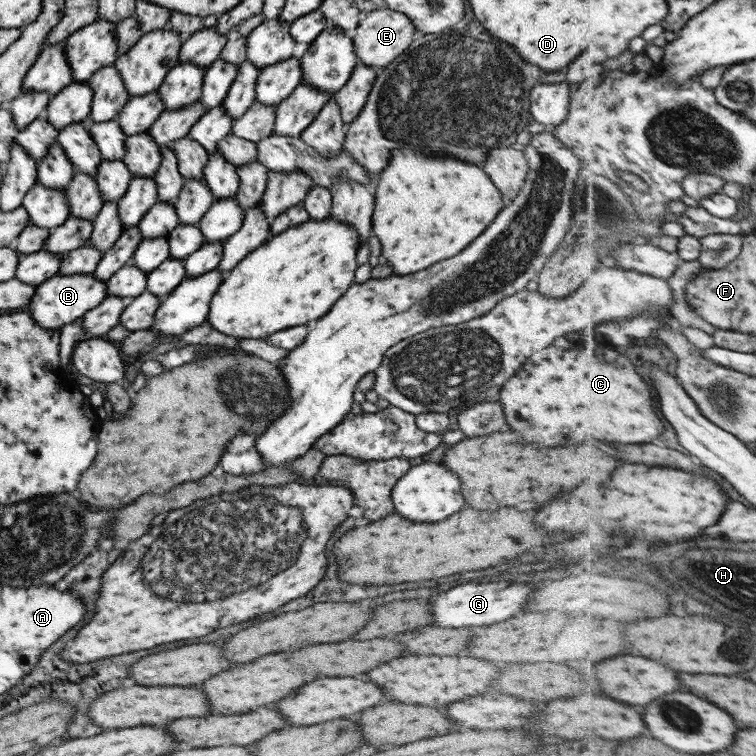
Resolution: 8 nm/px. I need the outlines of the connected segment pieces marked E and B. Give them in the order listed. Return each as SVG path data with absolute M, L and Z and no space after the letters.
M387 8L371 10L361 15L357 28L354 29L352 40L354 41L354 53L358 62L376 71L394 65L394 60L408 48L413 41L413 33L416 29L401 12L395 12Z
M56 273L35 287L33 296L29 299L28 314L35 320L37 326L45 330L60 329L75 319L80 319L85 312L97 306L105 297L105 282L95 280L92 273L71 274L71 276Z

